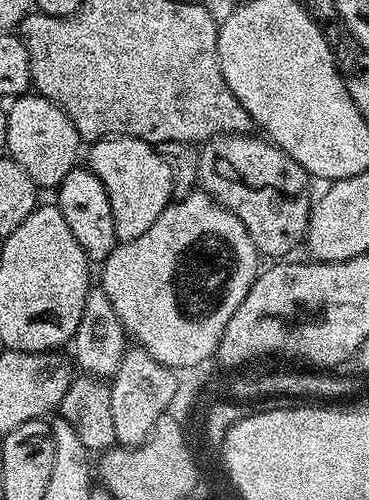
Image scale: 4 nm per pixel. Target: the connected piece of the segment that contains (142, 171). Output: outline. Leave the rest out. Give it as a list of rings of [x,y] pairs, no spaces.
[[[100,138],[89,147],[90,162],[88,168],[104,184],[104,188],[110,197],[112,204],[112,220],[116,224],[119,242],[136,240],[136,236],[144,236],[152,224],[164,212],[164,208],[169,206],[174,198],[174,167],[169,157],[157,154],[155,147],[151,143],[139,138]]]

